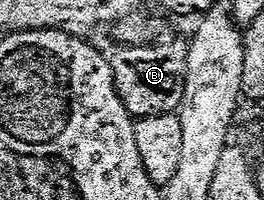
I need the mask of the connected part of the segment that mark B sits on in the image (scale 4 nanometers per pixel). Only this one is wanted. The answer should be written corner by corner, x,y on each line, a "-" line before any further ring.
184,39
170,40
167,44
151,42
141,46
122,46
112,56
110,69
114,72
114,85
120,102
131,117
165,116
177,113
182,106
186,71
188,70
188,44

